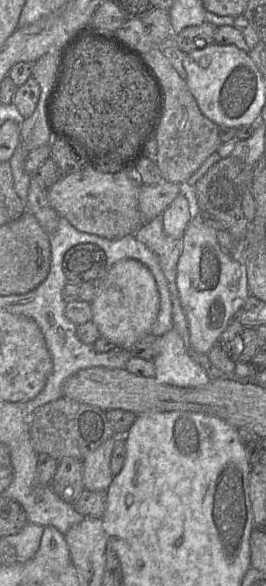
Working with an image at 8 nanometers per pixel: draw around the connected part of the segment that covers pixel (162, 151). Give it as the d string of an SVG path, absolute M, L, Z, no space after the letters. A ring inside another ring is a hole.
M154 47L144 53L147 64L159 77L165 92L164 114L156 135L156 164L164 179L172 183L185 183L214 152L222 142L219 126L208 119L198 107L186 80L182 79L170 61L162 53L161 47Z

